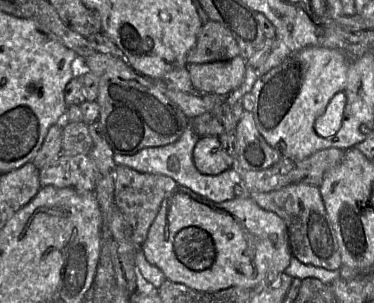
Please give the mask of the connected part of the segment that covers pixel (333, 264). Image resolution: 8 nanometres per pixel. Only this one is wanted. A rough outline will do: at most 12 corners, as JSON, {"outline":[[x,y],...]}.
{"outline":[[294,183],[250,197],[286,224],[292,255],[342,266],[317,186]]}

